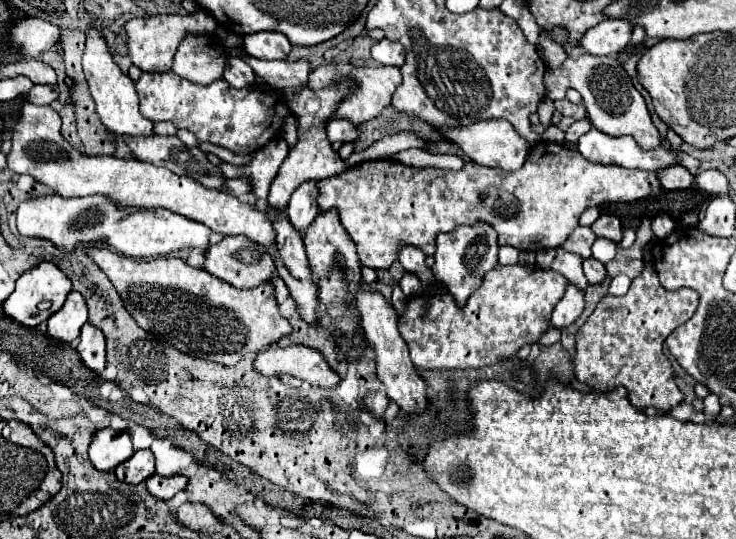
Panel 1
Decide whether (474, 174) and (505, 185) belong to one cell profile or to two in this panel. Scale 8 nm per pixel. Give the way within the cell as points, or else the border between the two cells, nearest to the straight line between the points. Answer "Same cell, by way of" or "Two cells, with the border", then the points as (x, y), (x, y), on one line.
Same cell, by way of (489, 181)

